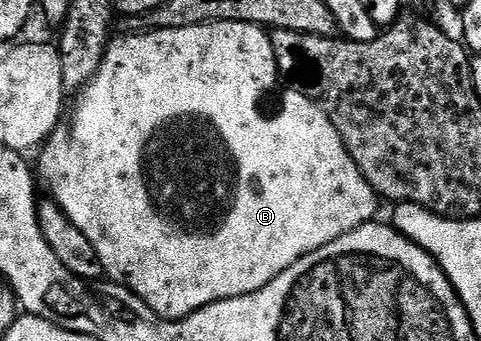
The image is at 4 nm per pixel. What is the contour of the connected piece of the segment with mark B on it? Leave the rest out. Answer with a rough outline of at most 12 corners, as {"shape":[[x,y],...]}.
{"shape":[[246,22],[109,43],[40,172],[161,320],[375,217]]}

